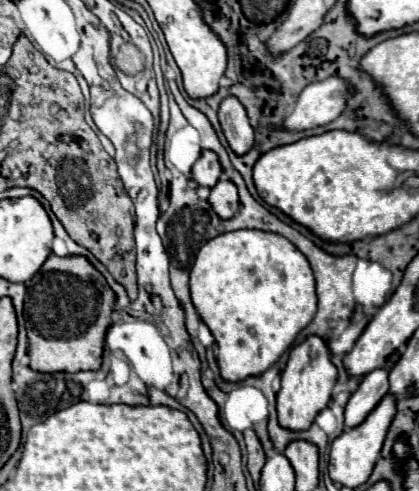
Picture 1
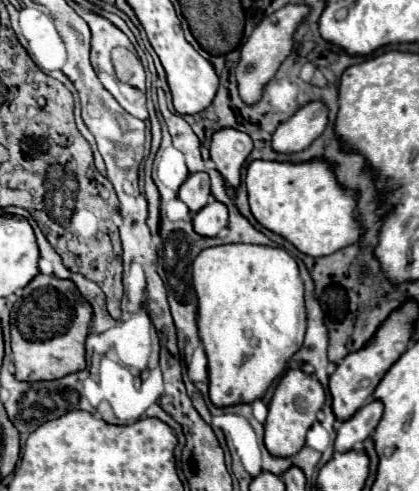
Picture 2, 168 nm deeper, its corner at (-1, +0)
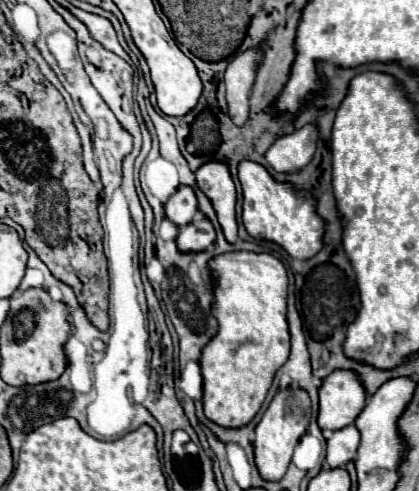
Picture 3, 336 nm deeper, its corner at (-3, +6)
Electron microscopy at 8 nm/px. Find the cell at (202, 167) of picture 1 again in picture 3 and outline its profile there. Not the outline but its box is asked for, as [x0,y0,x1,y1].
[165,186,197,228]

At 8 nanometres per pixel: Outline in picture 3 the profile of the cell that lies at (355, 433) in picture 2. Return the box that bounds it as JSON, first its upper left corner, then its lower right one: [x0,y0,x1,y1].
[325,426,359,468]

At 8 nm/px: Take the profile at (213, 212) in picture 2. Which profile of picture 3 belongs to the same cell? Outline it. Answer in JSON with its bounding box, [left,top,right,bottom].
[175,218,215,254]

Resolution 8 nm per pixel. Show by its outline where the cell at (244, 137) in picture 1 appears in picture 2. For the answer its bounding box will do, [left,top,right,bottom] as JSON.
[211,128,253,188]

